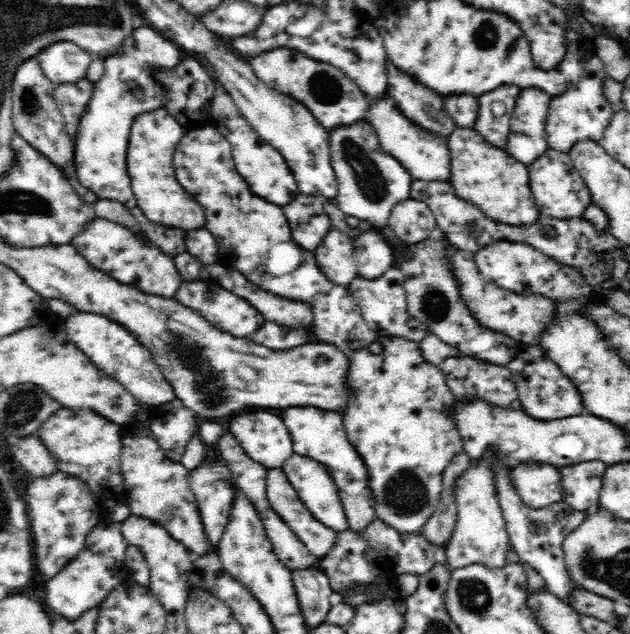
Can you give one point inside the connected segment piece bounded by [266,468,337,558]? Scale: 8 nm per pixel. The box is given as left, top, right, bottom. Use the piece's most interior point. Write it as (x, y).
(319, 539)

